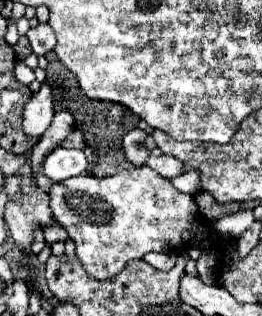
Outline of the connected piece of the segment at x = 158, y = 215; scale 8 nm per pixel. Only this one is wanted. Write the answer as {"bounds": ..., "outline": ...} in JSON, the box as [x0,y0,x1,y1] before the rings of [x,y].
{"bounds":[48,166,216,280],"outline":[[[148,166],[122,170],[110,178],[80,174],[52,184],[48,194],[54,218],[74,238],[78,258],[96,280],[114,278],[128,260],[142,258],[148,252],[178,252],[180,244],[192,244],[204,250],[210,246],[210,240],[216,240],[212,230],[206,232],[208,238],[192,230],[200,216],[196,200],[190,194],[178,192],[168,178],[158,176]]]}

